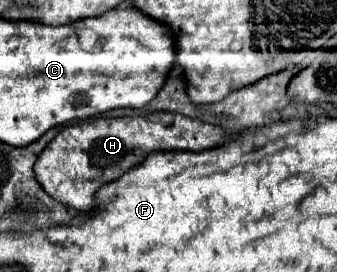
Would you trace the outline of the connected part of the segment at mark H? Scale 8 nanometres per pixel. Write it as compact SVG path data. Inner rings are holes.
M153 112L147 116L125 118L95 118L89 122L63 128L41 150L35 160L33 172L43 190L61 204L69 204L81 212L91 210L95 204L95 192L111 180L123 176L131 166L143 162L149 152L157 150L197 150L219 146L226 140L223 128L191 120L175 112Z

